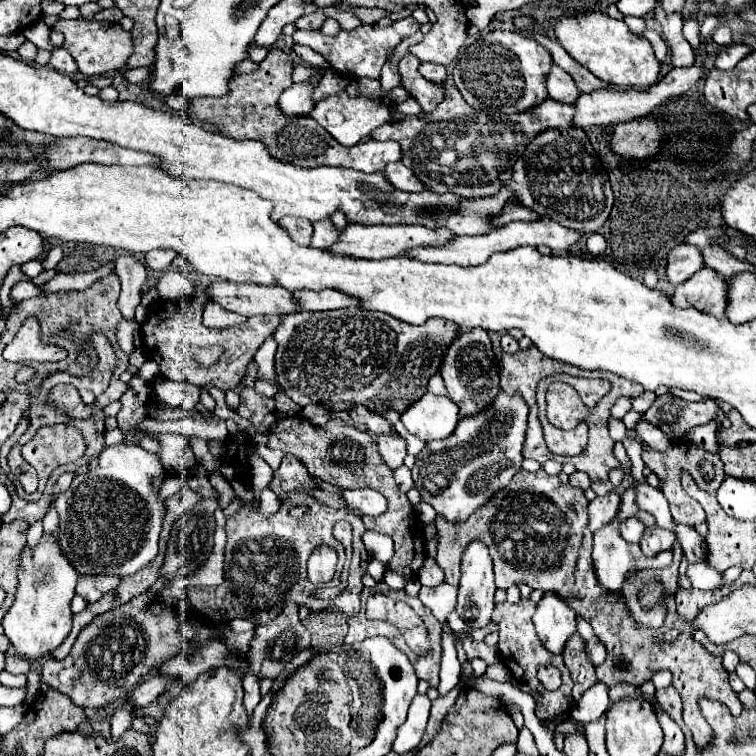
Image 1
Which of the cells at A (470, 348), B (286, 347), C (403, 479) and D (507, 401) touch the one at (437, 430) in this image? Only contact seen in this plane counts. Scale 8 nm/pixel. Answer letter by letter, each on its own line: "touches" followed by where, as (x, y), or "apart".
A: touches (455, 403)
B: touches (413, 402)
C: apart
D: touches (446, 437)

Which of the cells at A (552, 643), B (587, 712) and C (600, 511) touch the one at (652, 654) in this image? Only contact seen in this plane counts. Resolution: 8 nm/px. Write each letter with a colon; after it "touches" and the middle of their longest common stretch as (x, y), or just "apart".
A: touches (562, 600)
B: touches (604, 684)
C: touches (588, 518)

